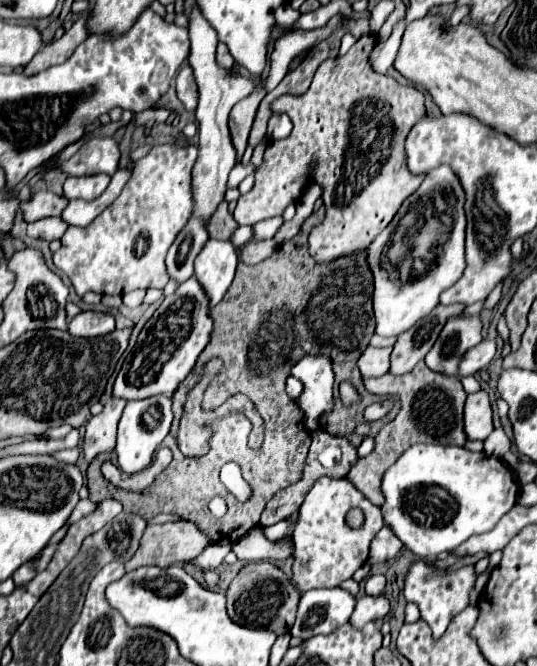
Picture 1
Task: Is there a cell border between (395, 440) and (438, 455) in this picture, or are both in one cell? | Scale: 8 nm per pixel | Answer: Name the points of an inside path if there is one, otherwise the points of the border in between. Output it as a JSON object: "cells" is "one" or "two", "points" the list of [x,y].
{"cells":"two","points":[[380,508],[385,503],[385,496],[381,488],[385,472],[411,446],[420,443],[433,443],[463,447]]}

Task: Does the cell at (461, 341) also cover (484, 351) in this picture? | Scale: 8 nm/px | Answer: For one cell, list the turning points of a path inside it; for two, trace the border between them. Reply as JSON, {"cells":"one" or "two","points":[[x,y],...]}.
{"cells":"two","points":[[460,377],[459,364],[462,363],[463,356],[466,355],[466,353],[470,351],[471,348],[477,346],[479,342],[482,342],[482,339]]}

